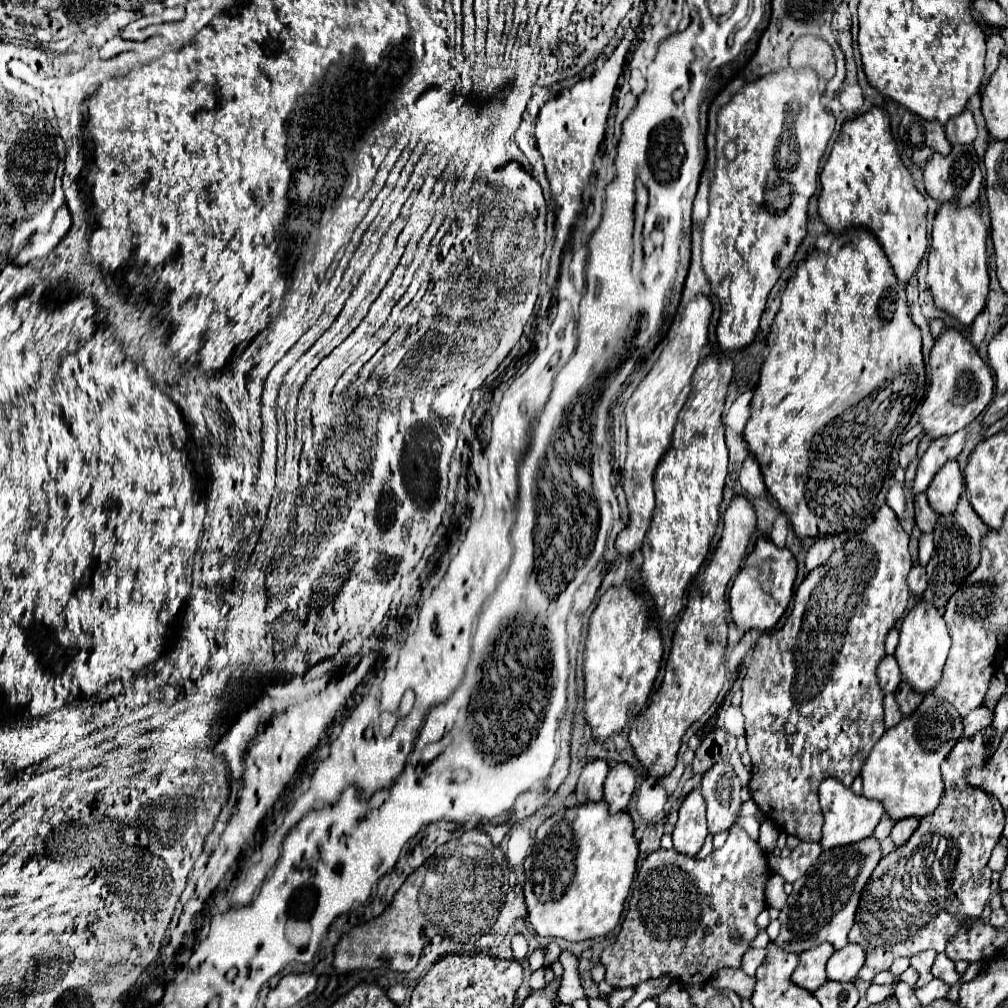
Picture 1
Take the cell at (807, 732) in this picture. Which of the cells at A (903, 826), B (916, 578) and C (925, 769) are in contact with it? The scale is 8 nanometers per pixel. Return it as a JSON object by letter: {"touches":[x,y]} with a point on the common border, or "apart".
{"A":"apart","B":{"touches":[907,582]},"C":{"touches":[869,751]}}

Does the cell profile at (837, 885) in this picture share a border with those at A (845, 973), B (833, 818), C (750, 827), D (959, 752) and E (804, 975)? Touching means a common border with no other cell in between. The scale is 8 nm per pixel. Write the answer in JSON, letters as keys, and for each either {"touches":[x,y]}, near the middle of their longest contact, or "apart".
{"A":{"touches":[842,947]},"B":{"touches":[847,845]},"C":"apart","D":{"touches":[859,899]},"E":{"touches":[818,945]}}

